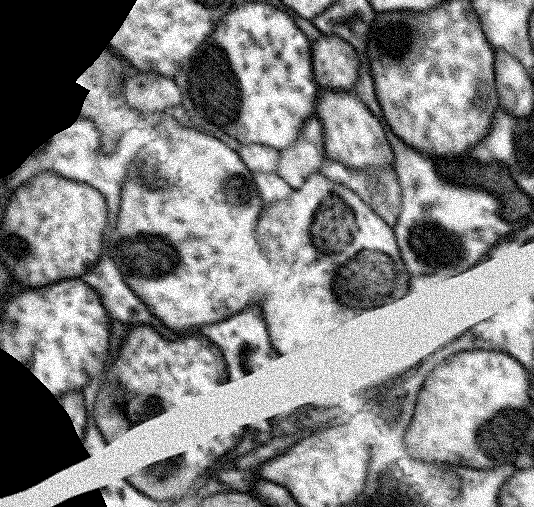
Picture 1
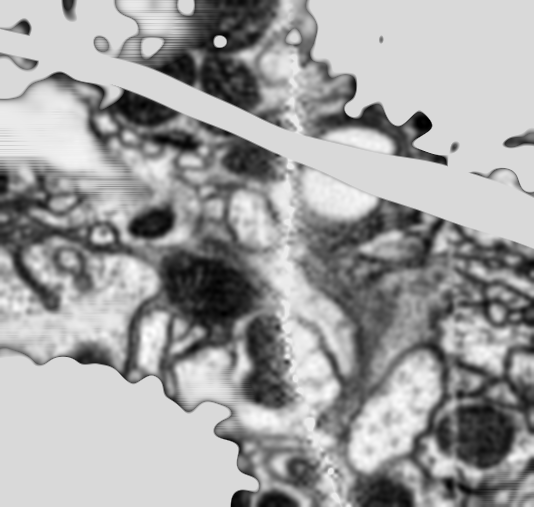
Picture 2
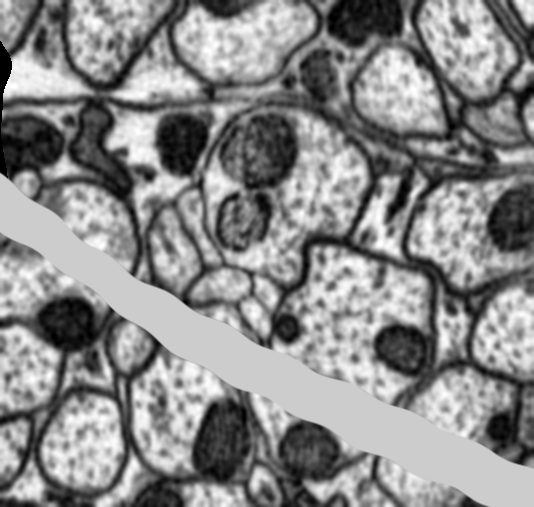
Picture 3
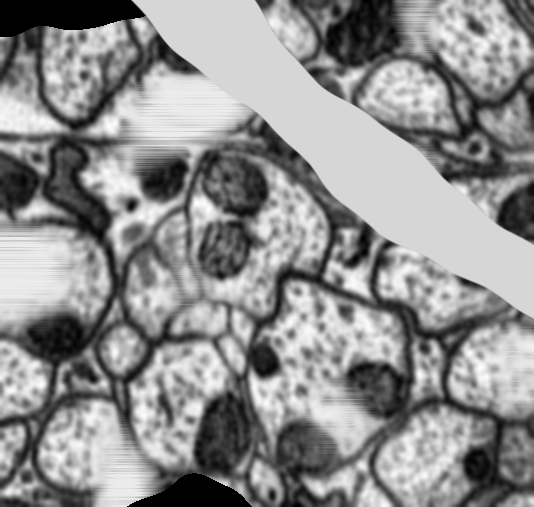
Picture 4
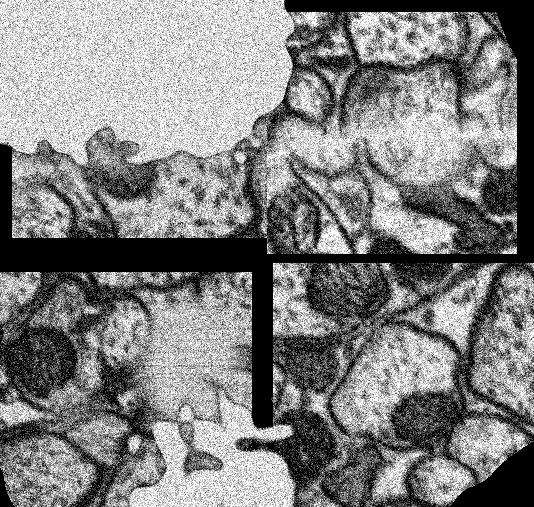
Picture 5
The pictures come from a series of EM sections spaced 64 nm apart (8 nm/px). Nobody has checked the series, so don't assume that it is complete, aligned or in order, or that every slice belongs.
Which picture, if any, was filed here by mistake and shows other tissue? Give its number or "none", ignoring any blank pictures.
2

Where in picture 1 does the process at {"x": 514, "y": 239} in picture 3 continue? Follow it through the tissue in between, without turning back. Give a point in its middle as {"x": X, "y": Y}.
{"x": 157, "y": 391}

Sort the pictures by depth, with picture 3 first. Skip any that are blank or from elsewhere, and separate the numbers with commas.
3, 4, 1, 5

